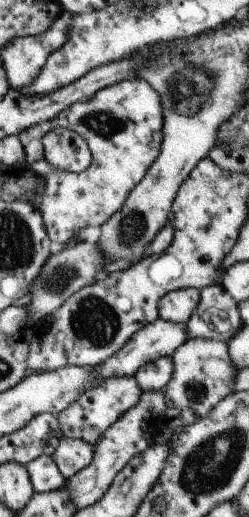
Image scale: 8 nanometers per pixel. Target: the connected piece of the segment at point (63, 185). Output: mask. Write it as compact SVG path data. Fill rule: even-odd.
M133 78L100 89L89 99L67 107L57 117L19 133L27 167L46 182L38 209L50 241L68 244L82 229L101 227L111 215L121 211L133 187L137 187L159 155L163 139L161 127L163 114L159 93L145 79ZM60 128L77 132L88 143L92 159L85 171L59 171L47 163L43 137Z

